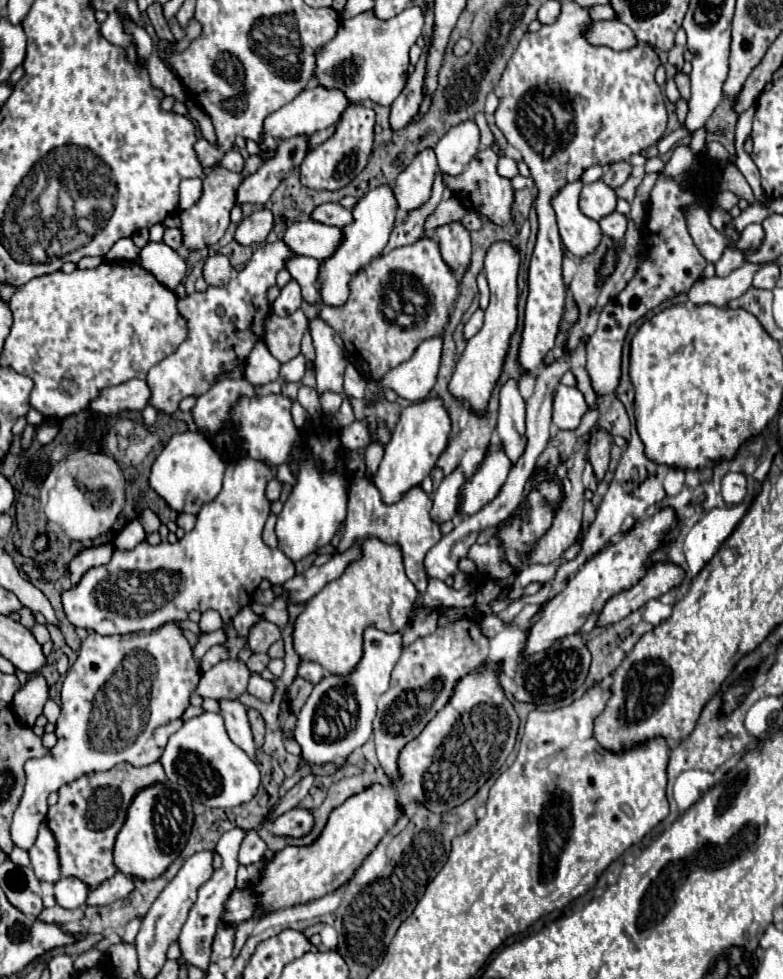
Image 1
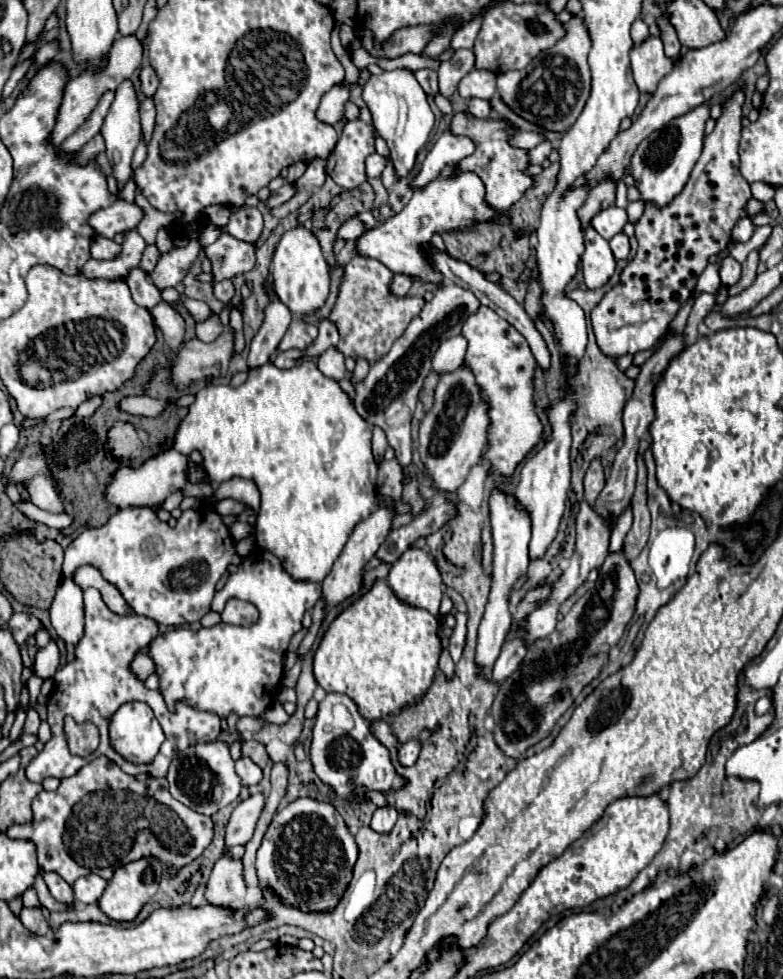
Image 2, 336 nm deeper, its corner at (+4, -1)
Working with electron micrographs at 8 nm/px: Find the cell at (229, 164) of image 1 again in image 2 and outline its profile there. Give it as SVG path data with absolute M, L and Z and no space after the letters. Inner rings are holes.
M238 209L232 213L228 223L228 233L240 241L256 243L262 235L262 213L254 209Z

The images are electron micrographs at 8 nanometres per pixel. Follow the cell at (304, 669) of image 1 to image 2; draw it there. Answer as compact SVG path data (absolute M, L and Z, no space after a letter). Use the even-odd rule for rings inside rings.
M328 693L320 701L320 709L318 709L314 733L312 733L310 761L312 761L312 767L318 775L318 779L324 785L328 785L340 799L346 799L350 803L368 801L366 795L356 793L358 787L364 787L368 791L386 793L386 791L398 791L406 783L406 779L402 775L398 775L396 767L392 765L390 751L370 733L370 723L358 713L356 703L350 697L338 695L338 693ZM336 705L346 707L350 717L354 719L352 727L334 727L334 719L336 719L334 707Z

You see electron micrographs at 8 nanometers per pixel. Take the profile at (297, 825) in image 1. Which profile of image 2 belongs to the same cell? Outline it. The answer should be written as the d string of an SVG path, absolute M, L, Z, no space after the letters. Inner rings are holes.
M296 799L278 811L256 855L262 891L272 891L284 905L304 913L330 913L342 899L358 859L358 845L332 803Z

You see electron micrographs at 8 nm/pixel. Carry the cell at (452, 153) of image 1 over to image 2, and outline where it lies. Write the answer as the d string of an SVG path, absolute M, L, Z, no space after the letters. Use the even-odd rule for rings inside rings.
M470 99L468 111L470 111L474 117L480 117L480 119L490 119L490 115L492 115L490 101L486 101L486 99Z

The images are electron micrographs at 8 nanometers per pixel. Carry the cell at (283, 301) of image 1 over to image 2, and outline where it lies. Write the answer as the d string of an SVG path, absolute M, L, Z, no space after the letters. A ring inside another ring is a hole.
M272 301L266 307L264 325L260 327L260 331L256 333L256 337L250 343L248 369L262 367L264 363L270 361L270 355L278 349L278 343L284 337L290 321L292 321L292 315L284 303Z

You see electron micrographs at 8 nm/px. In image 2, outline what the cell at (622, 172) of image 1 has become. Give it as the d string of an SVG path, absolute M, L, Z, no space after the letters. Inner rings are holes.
M604 181L590 189L588 199L584 201L584 207L580 207L580 211L578 211L580 223L584 223L584 229L590 225L594 215L598 215L602 209L608 209L610 205L614 205L614 191L616 191L616 185L612 181Z

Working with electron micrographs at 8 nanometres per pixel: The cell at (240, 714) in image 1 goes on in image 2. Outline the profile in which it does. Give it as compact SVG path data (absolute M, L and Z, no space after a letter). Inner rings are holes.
M240 757L236 761L236 775L240 777L244 787L252 787L252 785L258 785L262 781L262 769L246 757Z

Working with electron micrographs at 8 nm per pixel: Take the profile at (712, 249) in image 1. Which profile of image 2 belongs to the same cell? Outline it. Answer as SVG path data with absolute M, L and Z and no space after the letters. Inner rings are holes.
M726 259L726 261L720 265L722 285L726 285L726 287L736 285L736 283L740 281L740 275L742 275L742 265L740 265L736 259Z

